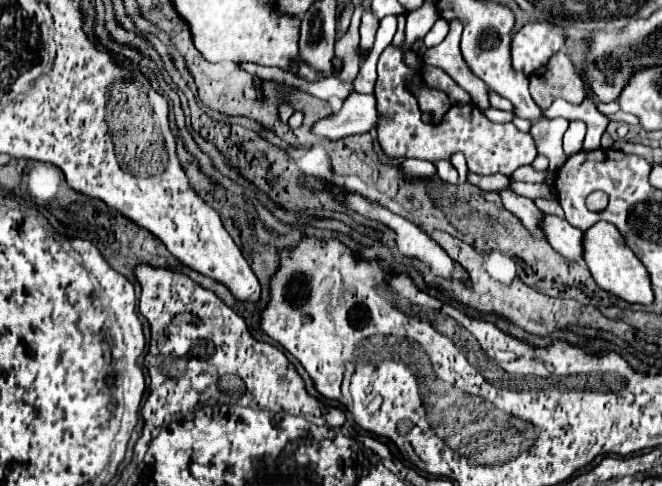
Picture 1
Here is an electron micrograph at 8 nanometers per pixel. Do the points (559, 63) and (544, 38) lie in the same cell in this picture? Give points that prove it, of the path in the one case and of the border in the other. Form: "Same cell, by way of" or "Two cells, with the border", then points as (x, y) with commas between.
Two cells, with the border (530, 76), (535, 74), (535, 71), (543, 68), (556, 52), (565, 49)

